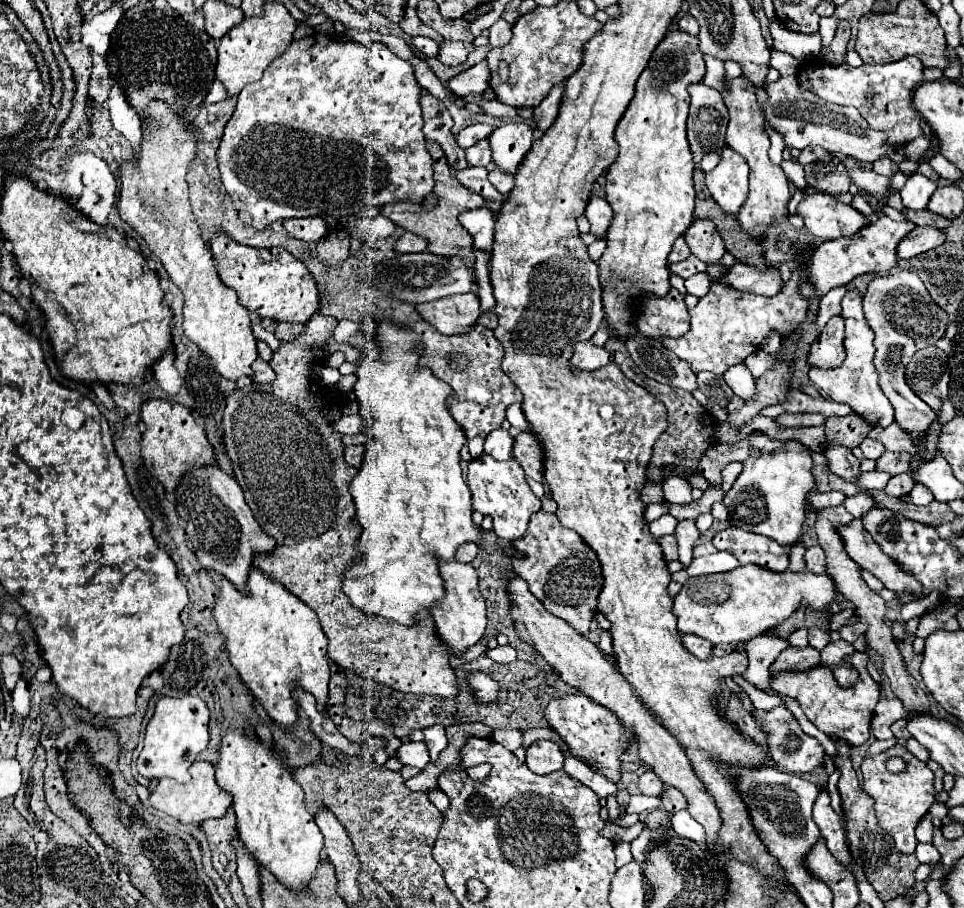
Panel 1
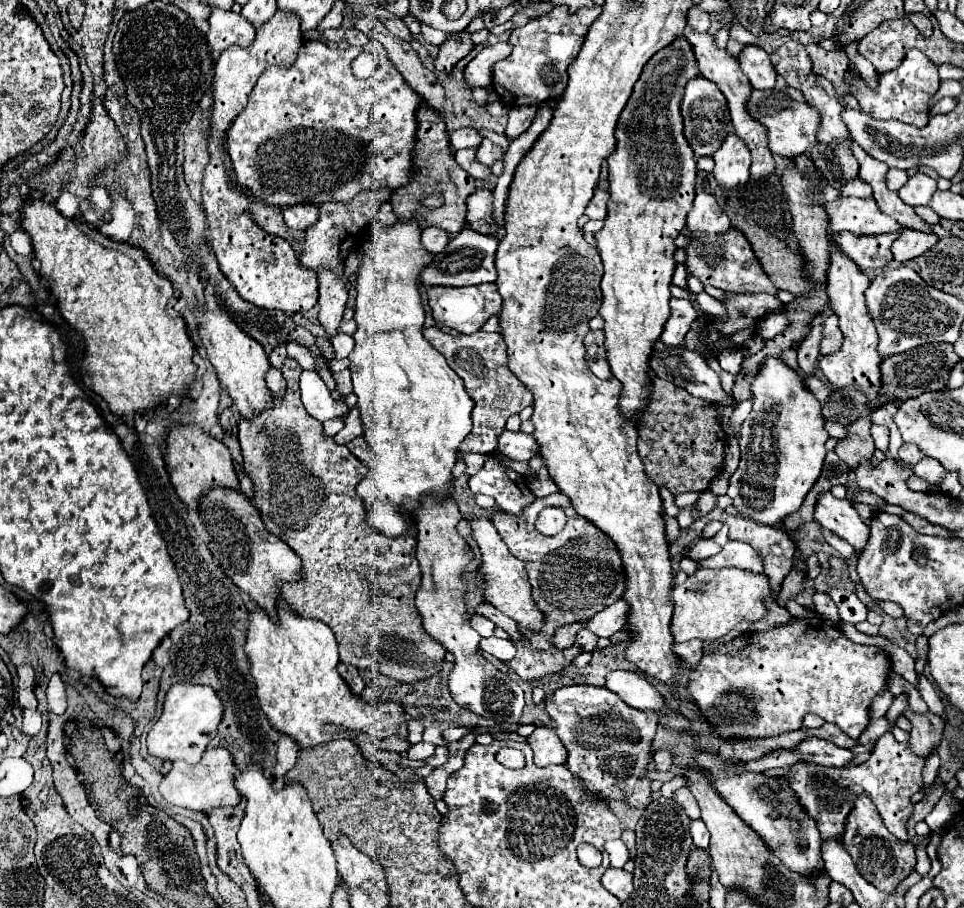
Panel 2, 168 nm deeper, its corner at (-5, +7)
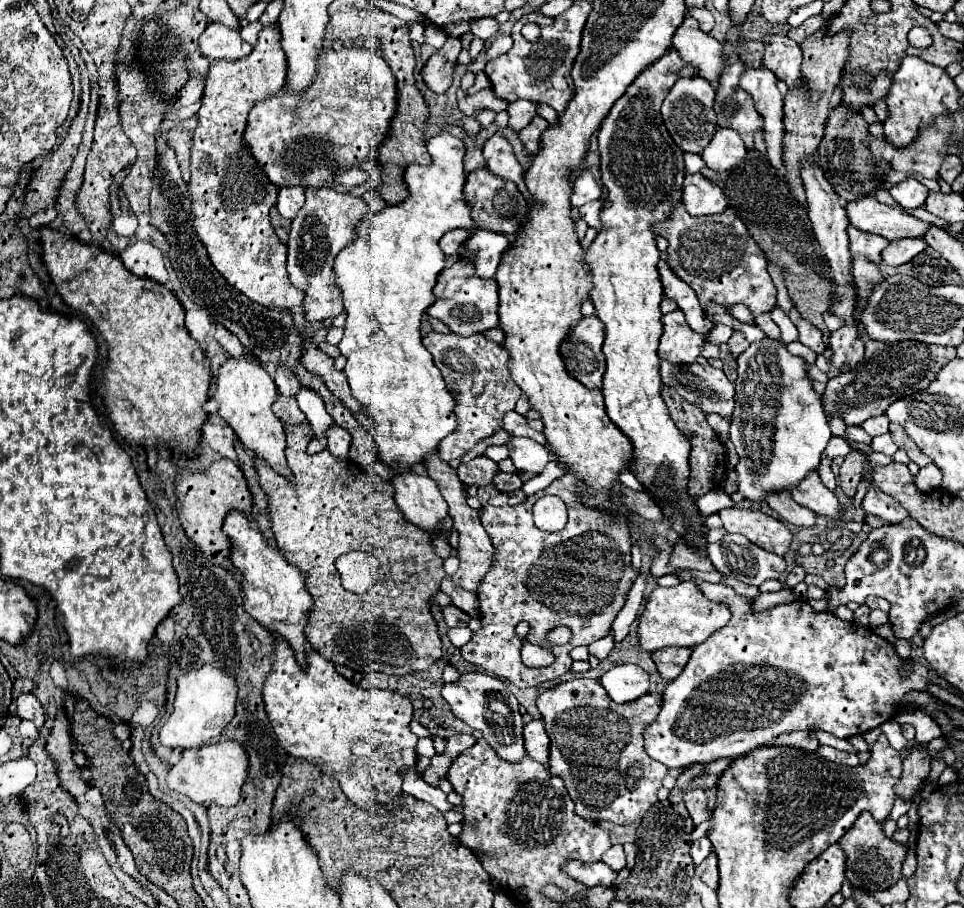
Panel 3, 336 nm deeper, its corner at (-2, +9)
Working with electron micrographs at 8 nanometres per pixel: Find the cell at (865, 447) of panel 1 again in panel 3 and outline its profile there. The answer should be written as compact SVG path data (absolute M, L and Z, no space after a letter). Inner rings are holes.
M886 415L870 417L868 421L864 421L864 423L862 423L862 429L864 429L870 437L884 435L884 433L888 433L888 417L886 417Z

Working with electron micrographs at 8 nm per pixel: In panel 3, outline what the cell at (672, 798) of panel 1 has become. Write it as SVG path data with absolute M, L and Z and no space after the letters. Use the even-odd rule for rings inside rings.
M688 789L684 793L684 805L694 821L694 825L700 825L702 821L708 819L708 811L706 811L706 791L702 789Z

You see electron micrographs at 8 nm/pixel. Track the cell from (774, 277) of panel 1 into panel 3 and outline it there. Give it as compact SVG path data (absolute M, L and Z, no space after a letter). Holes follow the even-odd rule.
M678 205L672 211L670 221L656 225L656 233L666 237L670 243L668 265L696 291L704 309L708 301L716 301L724 307L744 303L756 317L776 305L776 287L766 269L768 261L732 209L726 209L720 215L692 217L684 205Z

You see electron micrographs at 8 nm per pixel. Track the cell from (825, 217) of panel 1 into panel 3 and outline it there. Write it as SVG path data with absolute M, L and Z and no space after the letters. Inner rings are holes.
M862 197L846 205L850 225L866 233L876 233L888 241L904 237L922 237L928 229L926 221L912 217L906 211L878 203L874 197Z

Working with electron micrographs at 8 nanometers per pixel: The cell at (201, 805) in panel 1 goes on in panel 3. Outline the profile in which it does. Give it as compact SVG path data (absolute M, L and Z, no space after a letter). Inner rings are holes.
M220 741L214 745L204 745L202 749L188 749L182 753L180 761L168 771L166 783L172 791L178 791L190 797L194 803L210 805L218 803L224 807L232 807L238 803L240 787L246 781L248 757L240 743L236 741Z

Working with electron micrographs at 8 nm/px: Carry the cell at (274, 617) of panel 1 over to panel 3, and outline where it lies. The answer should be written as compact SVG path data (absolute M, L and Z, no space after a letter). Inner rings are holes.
M276 635L274 649L272 649L272 671L268 673L264 687L262 687L262 701L272 723L272 729L280 741L280 745L292 757L306 759L308 763L320 767L324 773L332 775L338 780L344 795L356 803L358 807L368 805L386 805L396 807L400 805L402 793L402 777L398 773L400 767L410 767L416 763L416 741L418 737L410 731L410 715L412 703L394 693L394 691L380 691L380 689L362 689L344 679L336 673L334 663L314 653L314 649L306 651L306 667L302 667L296 659L292 659L290 645Z

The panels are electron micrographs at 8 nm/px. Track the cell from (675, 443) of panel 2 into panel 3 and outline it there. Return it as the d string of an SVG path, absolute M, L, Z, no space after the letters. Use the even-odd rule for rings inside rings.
M666 391L664 393L664 401L666 401L666 407L668 407L668 413L672 417L672 421L678 425L680 433L684 433L692 445L690 449L690 477L688 477L688 493L692 497L696 495L704 495L712 489L718 489L724 475L726 475L726 455L724 455L724 445L722 441L718 439L718 435L714 433L714 429L708 425L706 421L706 413L688 403L684 397L680 397L678 393L674 391Z

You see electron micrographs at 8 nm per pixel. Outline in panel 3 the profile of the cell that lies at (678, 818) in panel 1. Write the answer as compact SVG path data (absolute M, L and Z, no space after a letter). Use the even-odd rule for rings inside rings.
M702 837L702 839L698 839L696 843L692 843L690 855L692 855L692 859L694 859L694 865L700 865L700 863L710 855L710 851L712 851L712 843L708 841L708 837Z

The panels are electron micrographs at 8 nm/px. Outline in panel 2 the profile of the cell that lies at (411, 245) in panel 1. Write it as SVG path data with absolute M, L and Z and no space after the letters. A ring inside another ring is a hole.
M427 227L421 233L421 243L429 253L441 253L449 245L449 233L439 227Z

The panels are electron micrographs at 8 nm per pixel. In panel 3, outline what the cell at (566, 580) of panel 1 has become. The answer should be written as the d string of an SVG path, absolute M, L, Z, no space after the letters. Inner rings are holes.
M564 475L548 489L530 495L518 505L484 505L478 513L494 543L496 561L478 589L482 629L476 631L460 651L468 663L504 677L518 687L540 685L570 671L570 651L578 645L590 645L610 631L610 625L622 609L626 593L634 583L630 555L632 539L624 517L608 517L598 509L582 505L576 497L580 489L584 487L574 475ZM548 493L558 495L568 507L568 523L556 533L540 531L532 521L532 505L536 499ZM582 565L586 565L586 575L578 571ZM520 621L530 623L528 641L550 649L550 653L556 657L552 665L530 669L522 663L522 639L518 639L514 633L514 627ZM558 625L570 627L574 637L564 647L550 647L544 635Z

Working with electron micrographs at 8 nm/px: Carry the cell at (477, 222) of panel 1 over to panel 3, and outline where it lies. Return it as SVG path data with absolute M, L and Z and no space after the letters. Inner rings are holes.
M478 169L474 173L470 173L466 177L466 185L464 185L464 195L466 201L470 203L470 215L472 221L476 223L476 227L480 229L488 229L488 231L496 231L496 233L506 233L506 235L514 235L518 231L518 227L526 221L526 213L528 213L528 203L522 197L522 193L518 191L516 183L506 181L502 177L496 177L494 173L490 173L488 169Z

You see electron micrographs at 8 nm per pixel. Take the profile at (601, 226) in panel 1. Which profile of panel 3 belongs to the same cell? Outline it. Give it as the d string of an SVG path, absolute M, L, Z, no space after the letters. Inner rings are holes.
M584 171L576 177L574 181L574 193L572 193L572 205L574 207L582 207L590 201L598 201L602 195L600 185L596 183L596 179L592 177L590 171Z

